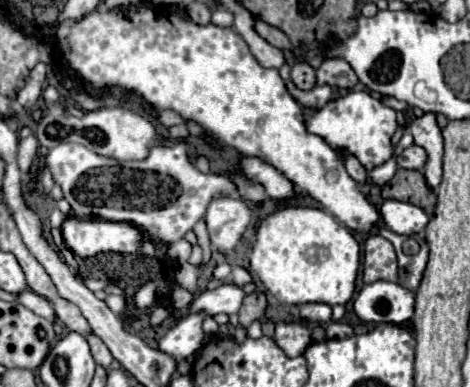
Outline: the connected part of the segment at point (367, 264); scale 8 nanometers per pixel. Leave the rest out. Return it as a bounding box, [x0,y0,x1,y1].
[362,234,398,282]

